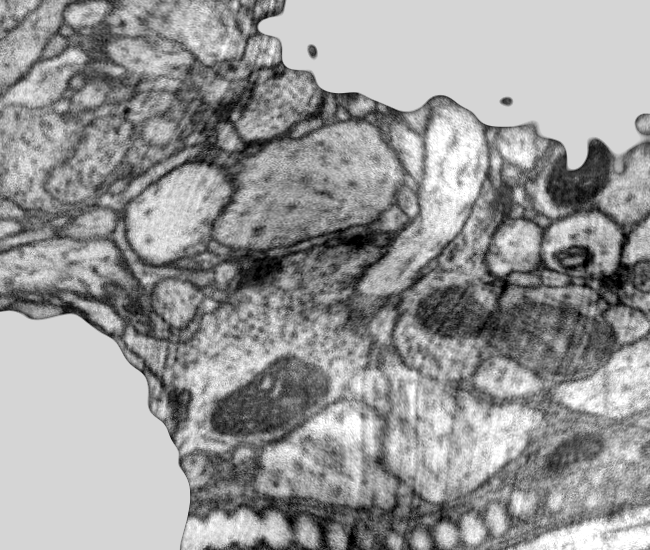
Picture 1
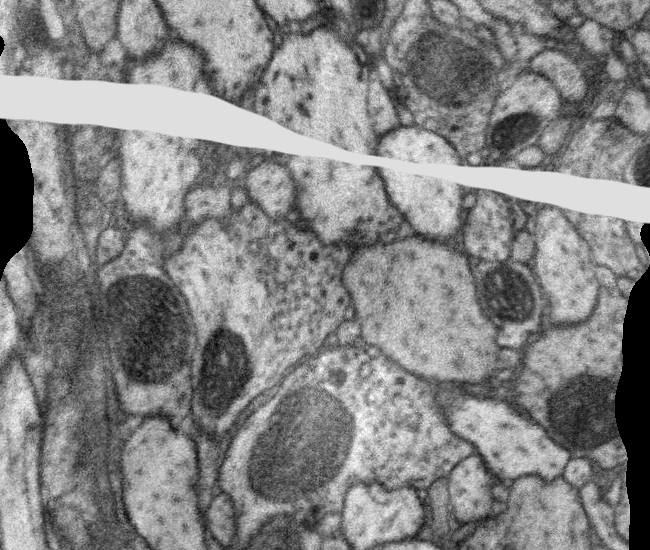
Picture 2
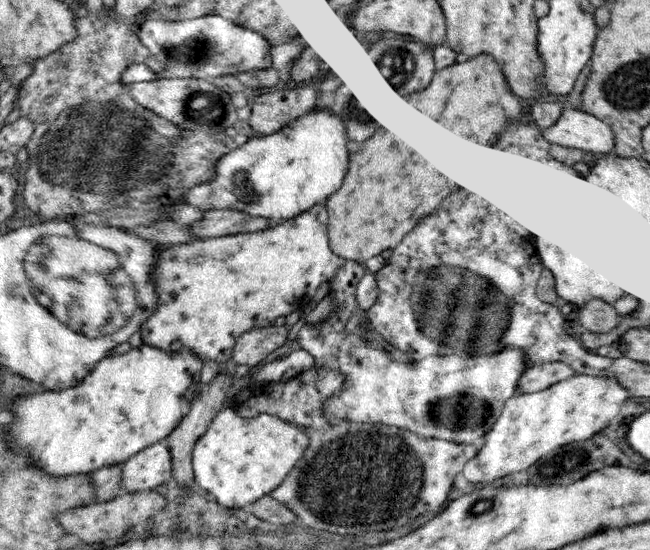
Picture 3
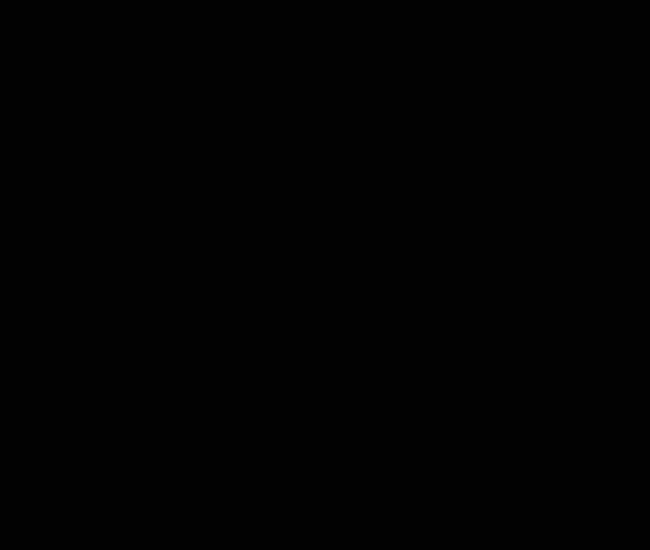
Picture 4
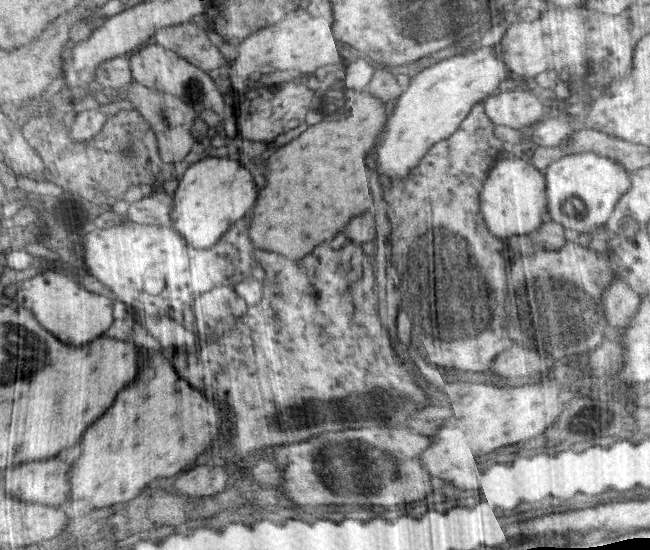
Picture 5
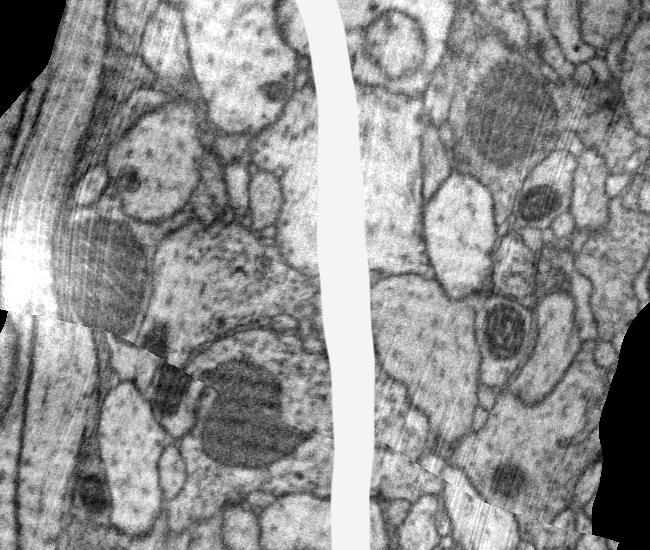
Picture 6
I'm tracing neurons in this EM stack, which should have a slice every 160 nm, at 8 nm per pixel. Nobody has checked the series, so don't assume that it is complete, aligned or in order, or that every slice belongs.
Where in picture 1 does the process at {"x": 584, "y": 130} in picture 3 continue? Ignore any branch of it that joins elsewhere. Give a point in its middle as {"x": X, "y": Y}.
{"x": 524, "y": 143}

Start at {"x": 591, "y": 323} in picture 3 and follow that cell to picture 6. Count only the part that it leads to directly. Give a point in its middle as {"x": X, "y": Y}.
{"x": 240, "y": 532}

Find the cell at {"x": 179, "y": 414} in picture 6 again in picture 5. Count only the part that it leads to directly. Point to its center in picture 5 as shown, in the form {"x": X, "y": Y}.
{"x": 320, "y": 358}

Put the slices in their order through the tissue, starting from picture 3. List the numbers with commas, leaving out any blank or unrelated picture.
3, 6, 2, 5, 1

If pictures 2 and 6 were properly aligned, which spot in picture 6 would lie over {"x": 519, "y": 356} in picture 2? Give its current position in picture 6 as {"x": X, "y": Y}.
{"x": 488, "y": 384}

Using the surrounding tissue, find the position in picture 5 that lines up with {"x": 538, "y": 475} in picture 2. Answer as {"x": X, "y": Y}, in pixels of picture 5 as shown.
{"x": 526, "y": 50}

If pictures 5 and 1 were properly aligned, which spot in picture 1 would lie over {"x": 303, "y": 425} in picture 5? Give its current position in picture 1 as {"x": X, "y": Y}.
{"x": 284, "y": 408}

